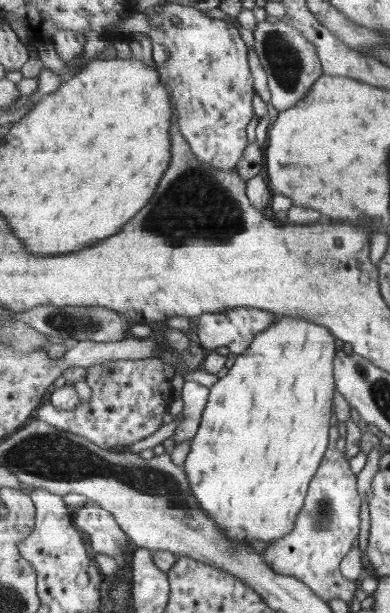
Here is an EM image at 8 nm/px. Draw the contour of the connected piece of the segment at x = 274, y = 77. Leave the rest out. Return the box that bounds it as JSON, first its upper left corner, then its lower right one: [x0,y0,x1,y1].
[254,18,325,112]

